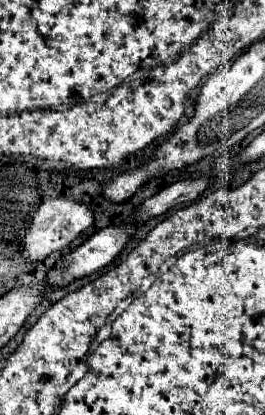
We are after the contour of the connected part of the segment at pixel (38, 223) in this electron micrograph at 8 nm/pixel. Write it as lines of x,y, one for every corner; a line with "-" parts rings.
48,199
48,201
44,201
36,209
36,213
34,213
34,217
26,229
26,235
22,239
24,259
28,263
40,263
48,255
52,255
54,251
70,245
70,241
76,239
82,231
86,231
92,225
92,221
94,221
94,215
92,215
90,207
84,203
74,203
70,199

